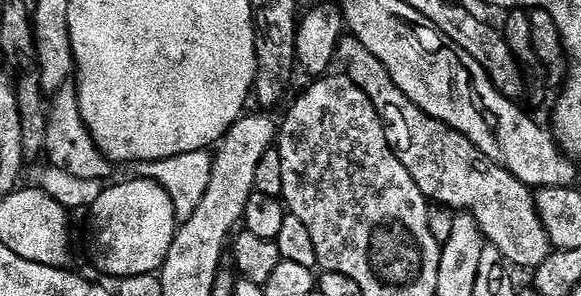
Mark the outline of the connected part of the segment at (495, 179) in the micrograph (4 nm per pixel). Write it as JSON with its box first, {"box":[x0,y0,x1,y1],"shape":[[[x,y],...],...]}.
{"box":[337,35,549,271],"shape":[[[351,35],[342,37],[337,47],[337,61],[345,68],[342,69],[344,76],[349,77],[367,99],[371,99],[385,125],[391,151],[395,151],[399,163],[407,167],[411,179],[415,179],[415,187],[423,191],[426,201],[470,213],[486,242],[503,251],[509,264],[518,270],[532,271],[549,258],[549,236],[537,214],[535,193],[530,186],[515,179],[511,171],[487,159],[471,139],[447,127],[447,123],[439,123],[439,119],[431,119],[431,115],[419,111],[419,107],[395,87],[395,79],[391,79],[387,67],[383,67],[383,63],[379,63],[359,39]]]}

